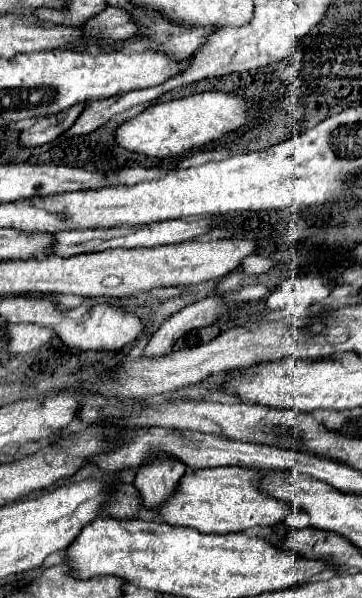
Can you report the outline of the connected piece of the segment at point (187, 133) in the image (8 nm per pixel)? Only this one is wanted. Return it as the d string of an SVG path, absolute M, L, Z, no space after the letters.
M206 91L148 107L138 117L118 127L116 141L120 147L144 153L148 157L180 155L182 151L206 145L212 139L220 139L222 135L238 129L240 125L246 123L248 117L250 117L248 105L242 99L218 91Z

